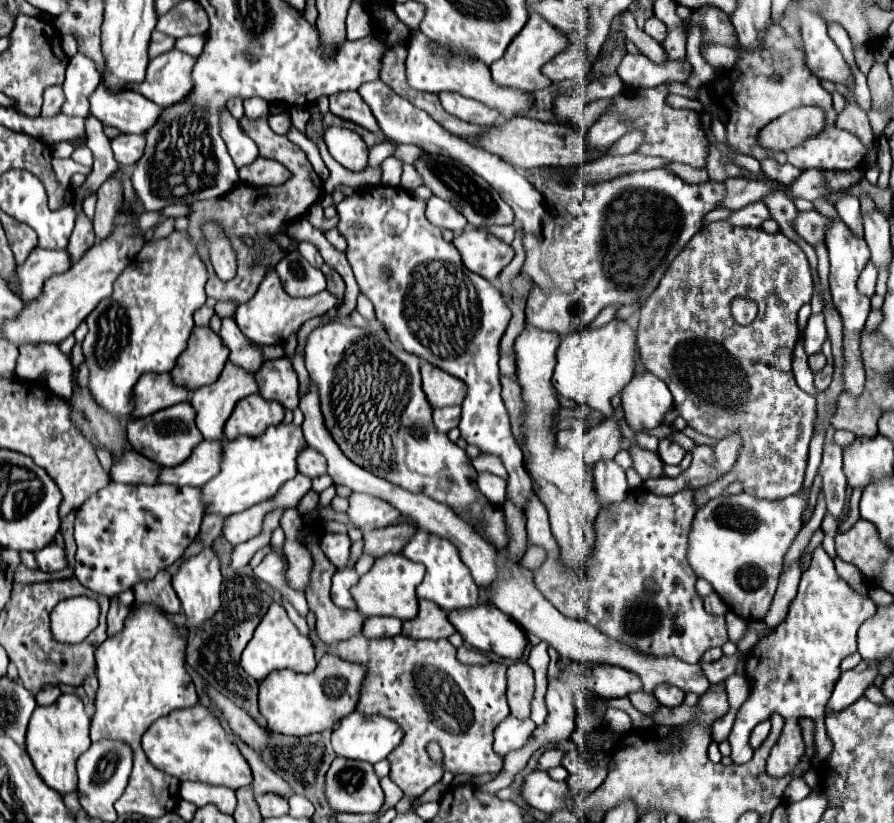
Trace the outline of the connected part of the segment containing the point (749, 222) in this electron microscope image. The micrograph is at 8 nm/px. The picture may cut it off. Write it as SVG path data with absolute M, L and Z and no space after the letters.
M753 202L745 208L739 208L735 210L729 218L725 218L731 226L755 226L759 228L763 220L769 218L769 210L763 202Z

